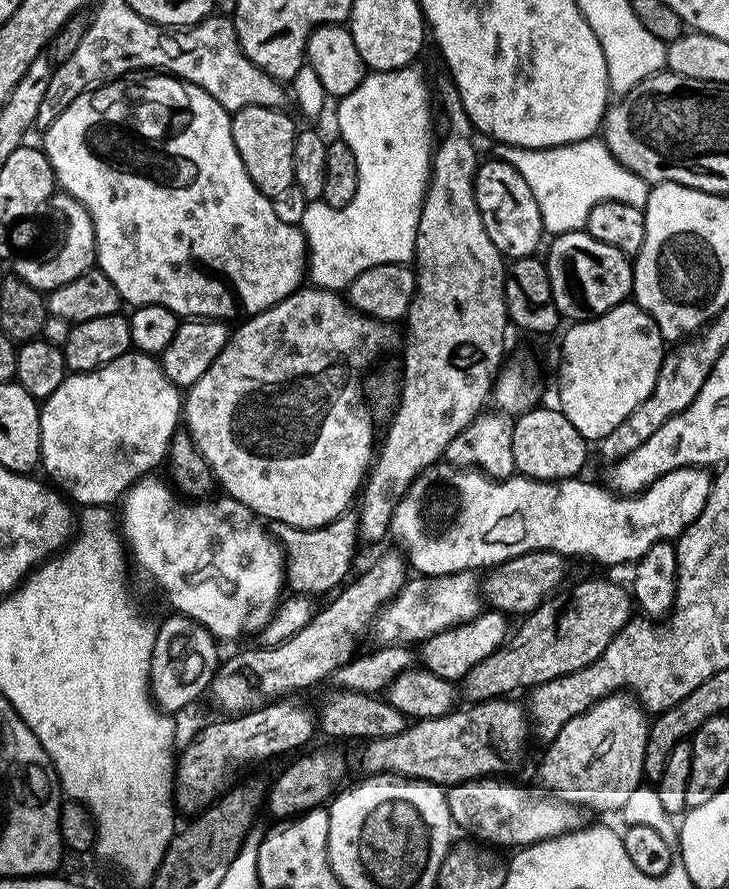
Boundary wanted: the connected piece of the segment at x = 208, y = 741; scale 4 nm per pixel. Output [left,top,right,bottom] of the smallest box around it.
[174,698,318,814]

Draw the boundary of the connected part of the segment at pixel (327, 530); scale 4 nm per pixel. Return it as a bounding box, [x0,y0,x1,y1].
[274,514,361,598]

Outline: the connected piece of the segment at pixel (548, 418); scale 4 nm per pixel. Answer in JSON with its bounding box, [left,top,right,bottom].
[514,406,589,482]

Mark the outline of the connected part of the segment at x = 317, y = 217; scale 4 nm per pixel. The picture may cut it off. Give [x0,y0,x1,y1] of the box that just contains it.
[298,66,434,292]

